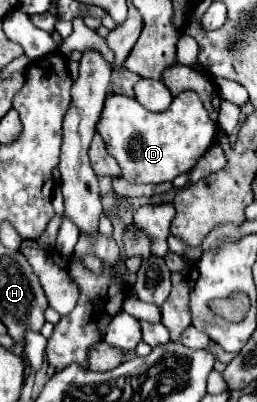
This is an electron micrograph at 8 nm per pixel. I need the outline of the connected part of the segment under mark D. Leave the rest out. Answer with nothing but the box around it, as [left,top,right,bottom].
[96,91,216,183]

